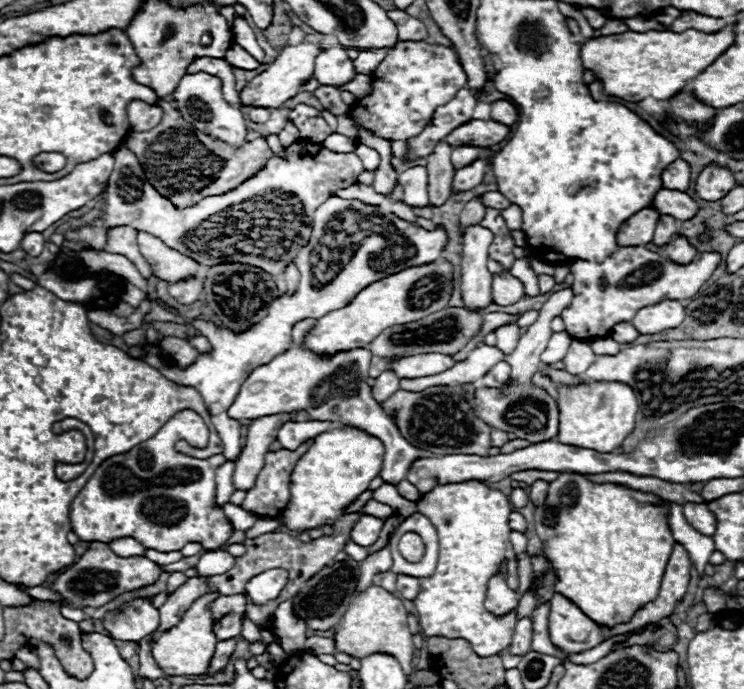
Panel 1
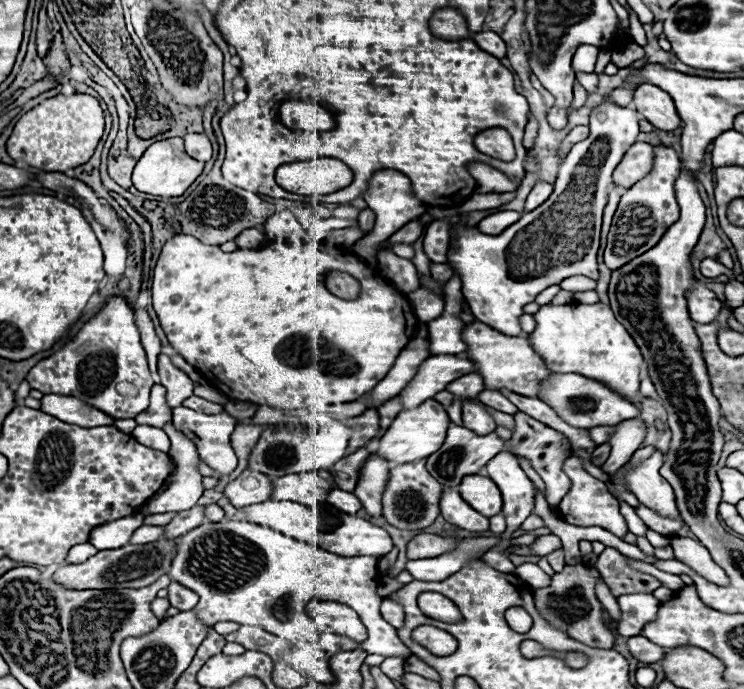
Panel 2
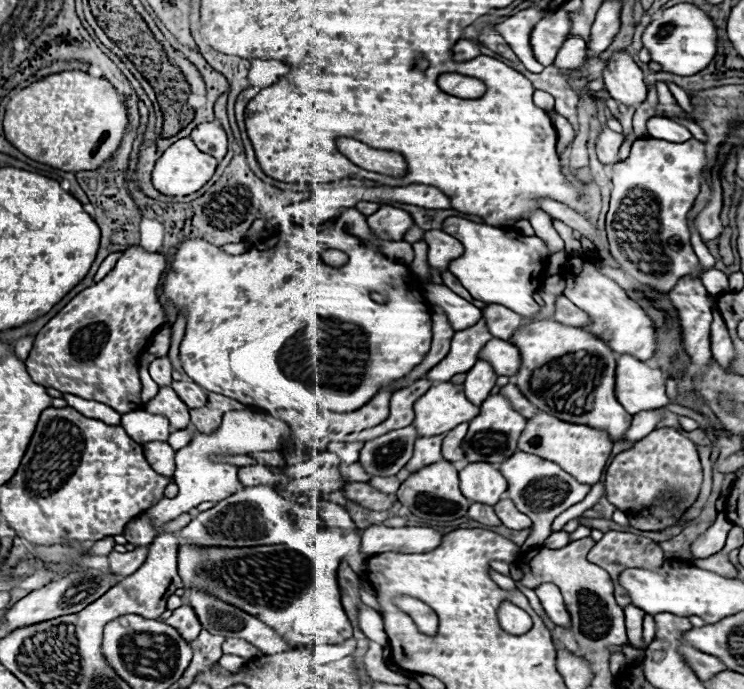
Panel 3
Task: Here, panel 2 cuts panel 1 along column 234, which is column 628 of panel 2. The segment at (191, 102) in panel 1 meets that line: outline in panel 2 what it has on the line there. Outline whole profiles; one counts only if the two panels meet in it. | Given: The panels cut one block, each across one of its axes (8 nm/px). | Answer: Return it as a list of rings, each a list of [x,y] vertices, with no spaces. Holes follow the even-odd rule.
[[[608,100],[594,108],[590,116],[590,136],[574,144],[566,160],[560,164],[552,196],[498,236],[482,234],[478,228],[460,226],[458,214],[452,208],[426,208],[434,220],[450,222],[450,238],[456,238],[456,244],[448,250],[448,264],[458,272],[462,294],[476,320],[516,336],[522,332],[520,316],[524,314],[524,306],[534,302],[538,292],[578,274],[592,280],[598,278],[596,252],[600,246],[600,226],[608,204],[612,172],[628,146],[636,142],[638,134],[636,110],[614,106]]]

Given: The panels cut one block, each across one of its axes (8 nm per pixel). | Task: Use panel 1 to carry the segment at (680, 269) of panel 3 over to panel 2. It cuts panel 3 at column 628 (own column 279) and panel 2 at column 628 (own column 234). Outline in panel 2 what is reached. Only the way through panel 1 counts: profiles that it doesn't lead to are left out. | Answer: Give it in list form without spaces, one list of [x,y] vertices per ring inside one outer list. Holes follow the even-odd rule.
[[[664,144],[654,146],[652,170],[642,180],[638,180],[634,186],[630,186],[626,194],[622,196],[618,210],[614,214],[612,228],[608,232],[606,250],[604,250],[604,262],[610,270],[624,266],[630,260],[638,258],[640,254],[654,248],[658,240],[664,236],[664,232],[668,230],[668,226],[672,226],[678,220],[678,204],[674,196],[674,180],[680,172],[678,162],[680,158],[672,148]]]

